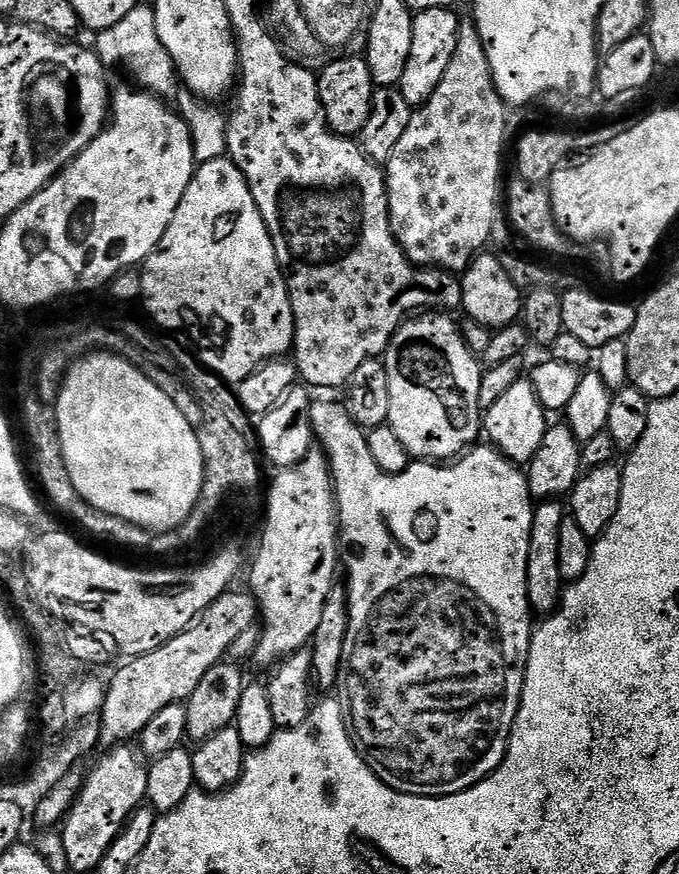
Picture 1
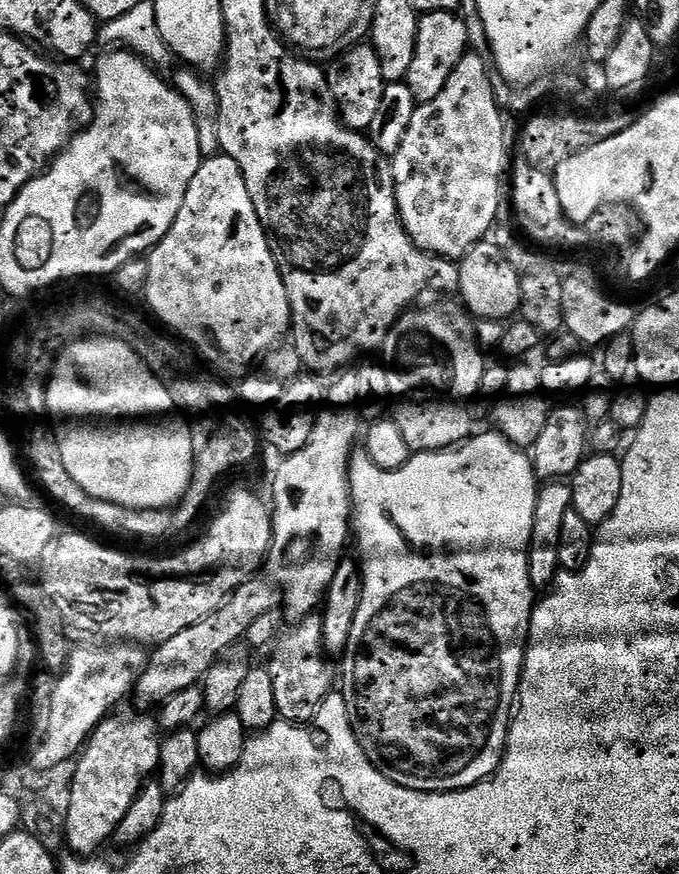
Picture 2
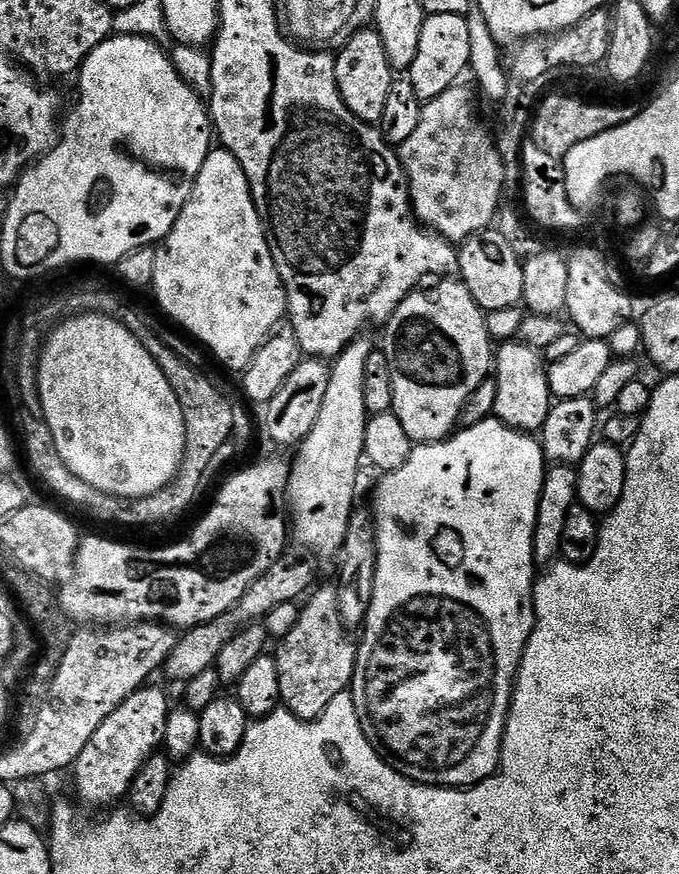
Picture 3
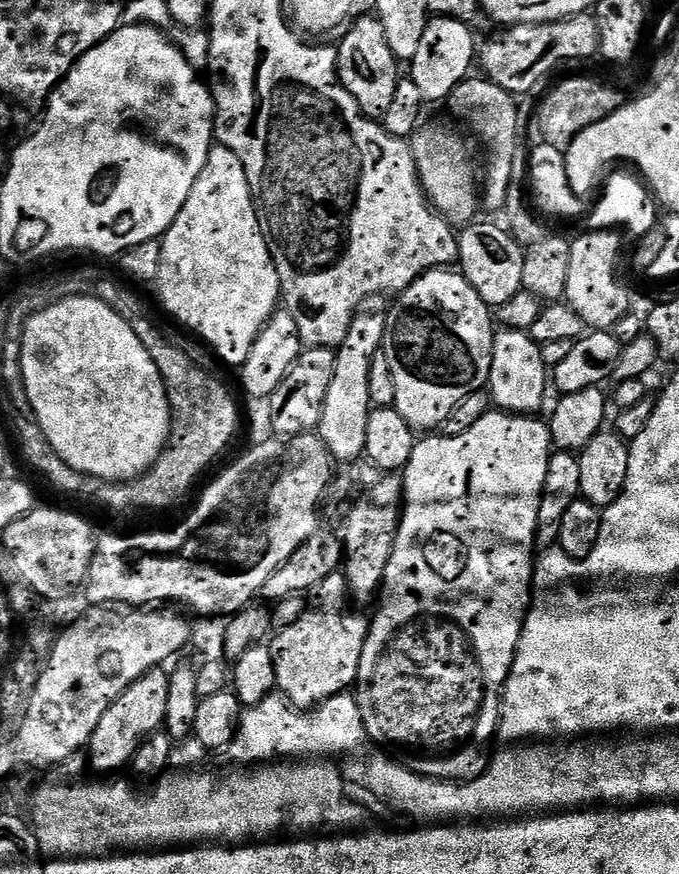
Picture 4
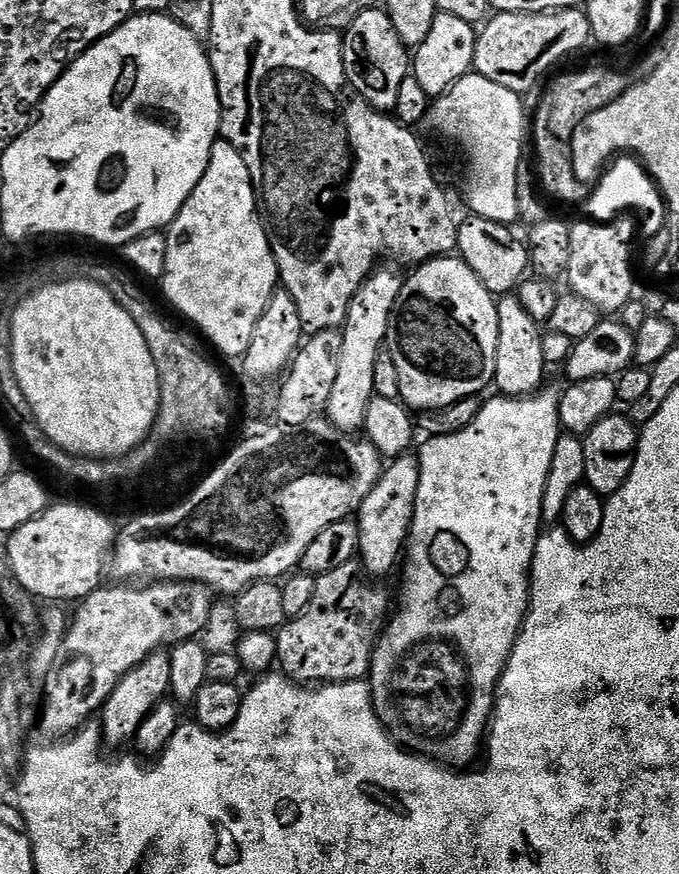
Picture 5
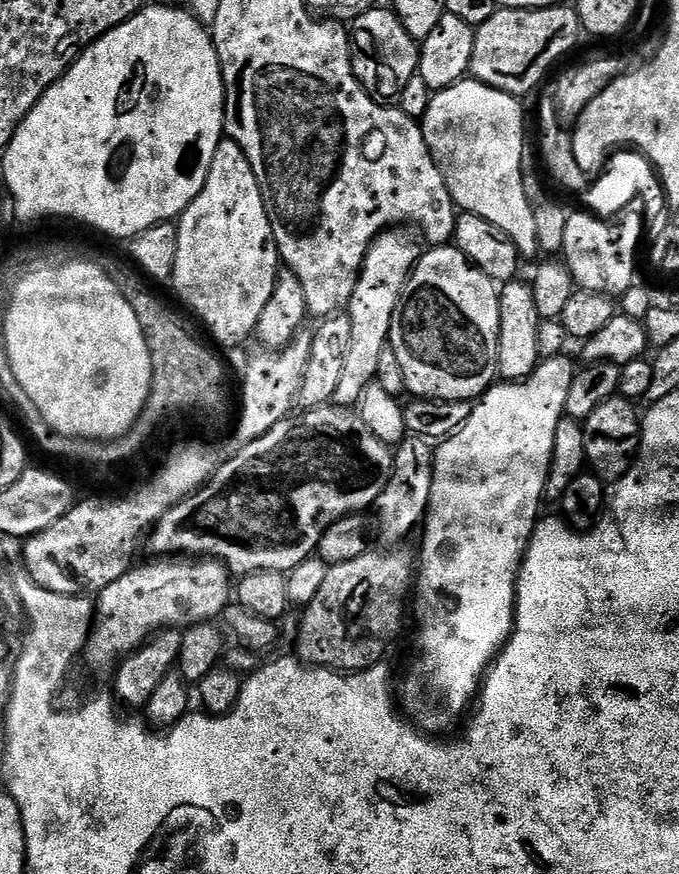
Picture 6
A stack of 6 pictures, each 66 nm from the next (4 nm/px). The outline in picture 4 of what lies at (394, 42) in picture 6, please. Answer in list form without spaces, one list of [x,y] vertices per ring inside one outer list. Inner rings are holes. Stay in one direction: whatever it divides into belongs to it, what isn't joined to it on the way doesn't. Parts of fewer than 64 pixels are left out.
[[[369,14],[355,20],[346,35],[339,37],[336,73],[340,75],[344,89],[358,102],[365,116],[380,118],[386,110],[390,110],[394,90],[398,90],[398,82],[402,78],[399,67],[401,65],[386,40],[386,30],[382,30],[382,22],[375,15]]]

